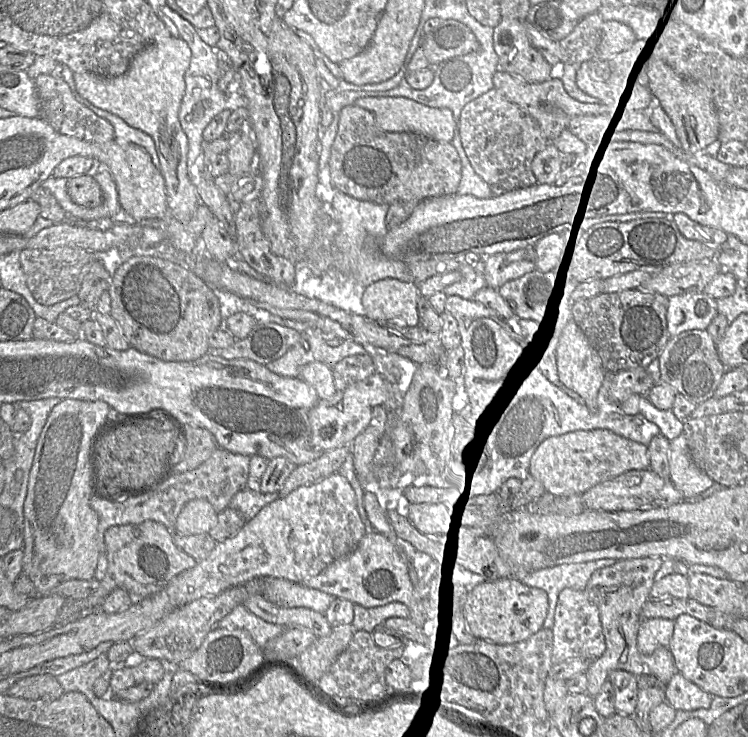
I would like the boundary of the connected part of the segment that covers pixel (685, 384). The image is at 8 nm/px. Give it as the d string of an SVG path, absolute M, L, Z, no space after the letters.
M689 330L670 337L659 362L659 381L672 386L687 400L698 404L713 396L721 378L727 371L721 363L716 344L706 330Z

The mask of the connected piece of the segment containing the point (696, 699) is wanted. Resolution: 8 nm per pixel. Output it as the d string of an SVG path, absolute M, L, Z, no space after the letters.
M680 672L674 674L665 690L665 701L675 710L707 709L711 706L712 697Z

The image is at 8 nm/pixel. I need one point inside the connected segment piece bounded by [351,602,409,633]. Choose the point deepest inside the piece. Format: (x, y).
(366, 619)

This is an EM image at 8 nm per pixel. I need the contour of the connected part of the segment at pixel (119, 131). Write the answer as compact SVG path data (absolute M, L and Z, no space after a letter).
M91 103L90 110L92 110L95 114L106 119L108 122L112 124L115 132L114 139L141 146L151 156L153 164L157 168L159 168L159 160L156 152L155 143L150 135L137 128L131 127L119 116L103 109L100 109L99 111L98 107L97 109L95 109L92 107L92 105L93 104Z

